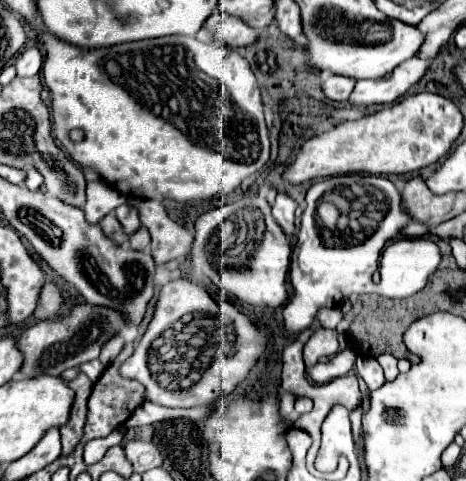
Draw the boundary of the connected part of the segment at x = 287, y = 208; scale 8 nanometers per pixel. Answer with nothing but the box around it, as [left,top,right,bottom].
[272,194,298,236]

